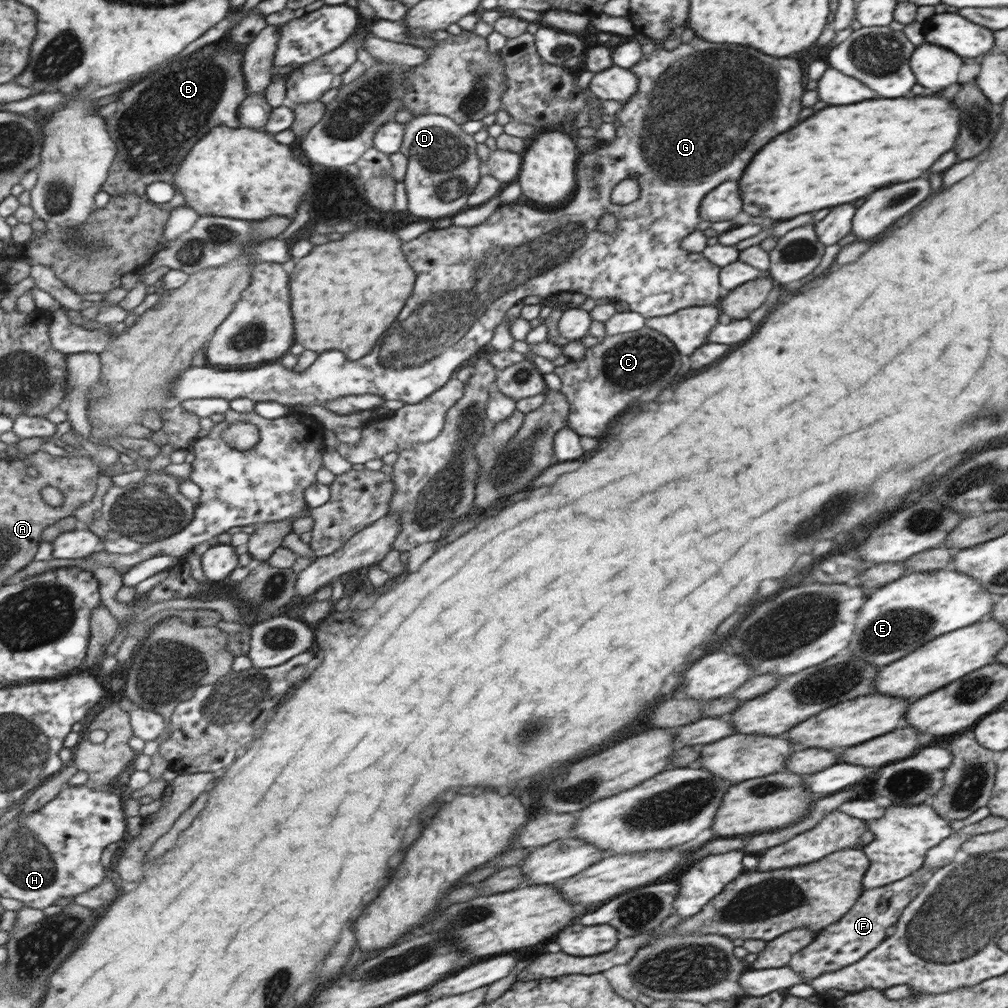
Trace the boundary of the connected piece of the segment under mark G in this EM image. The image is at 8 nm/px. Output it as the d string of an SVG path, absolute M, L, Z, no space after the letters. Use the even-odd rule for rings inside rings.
M694 36L674 50L662 48L643 53L629 70L641 78L641 94L616 111L614 138L607 142L599 141L587 154L581 155L576 166L577 188L567 204L555 209L539 208L524 200L500 205L473 228L449 226L443 230L427 230L415 240L405 242L409 266L417 270L417 290L413 290L413 298L405 302L401 318L396 316L397 326L385 330L365 356L353 361L345 358L339 350L329 350L323 352L307 371L285 368L281 363L246 370L189 366L171 384L174 402L178 404L192 398L225 398L230 401L251 398L256 403L327 407L329 402L343 396L371 393L385 398L385 401L415 404L457 379L456 374L461 368L488 355L492 351L496 326L525 296L542 299L549 294L579 292L591 299L625 302L629 311L640 314L644 319L667 316L692 306L718 303L723 293L719 283L720 267L708 262L701 254L681 249L679 242L695 231L699 224L700 202L709 190L721 182L739 180L745 166L763 144L801 122L801 110L805 110L801 106L801 94L809 90L809 82L805 82L805 66L801 66L797 58L769 58L753 48L709 44ZM687 74L691 76L689 86ZM591 170L599 171L599 176L590 178L586 173ZM623 179L637 181L638 197L629 204L613 204L610 201L612 190ZM605 213L617 218L617 228L613 232L597 232L597 221ZM387 336L389 342L383 342Z

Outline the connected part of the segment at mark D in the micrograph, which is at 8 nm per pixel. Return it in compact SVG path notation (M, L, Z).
M427 114L415 116L412 120L403 124L403 140L399 152L407 157L407 165L403 177L404 189L407 199L407 212L419 218L435 220L435 218L453 217L463 210L469 210L469 194L477 185L480 178L485 176L485 158L477 154L477 146L481 142L475 143L473 137L454 122L453 119L446 118L444 115Z

